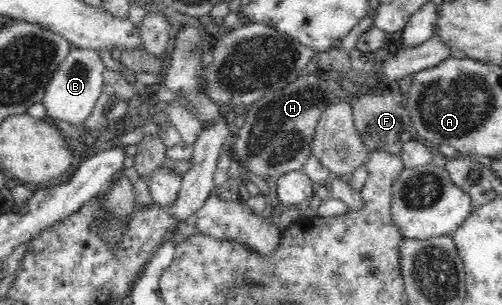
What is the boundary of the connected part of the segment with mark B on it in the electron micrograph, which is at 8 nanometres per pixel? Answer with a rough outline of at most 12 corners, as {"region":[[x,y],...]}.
{"region":[[74,47],[48,82],[46,119],[77,126],[103,92],[104,64]]}

